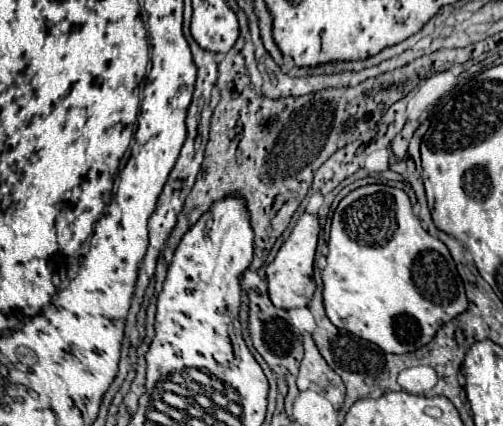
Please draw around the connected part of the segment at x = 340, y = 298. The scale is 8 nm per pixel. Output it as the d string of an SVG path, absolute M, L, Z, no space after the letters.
M367 184L349 192L335 208L327 246L327 266L321 272L327 318L385 352L405 354L423 348L445 322L467 310L463 282L447 246L423 230L401 188Z

